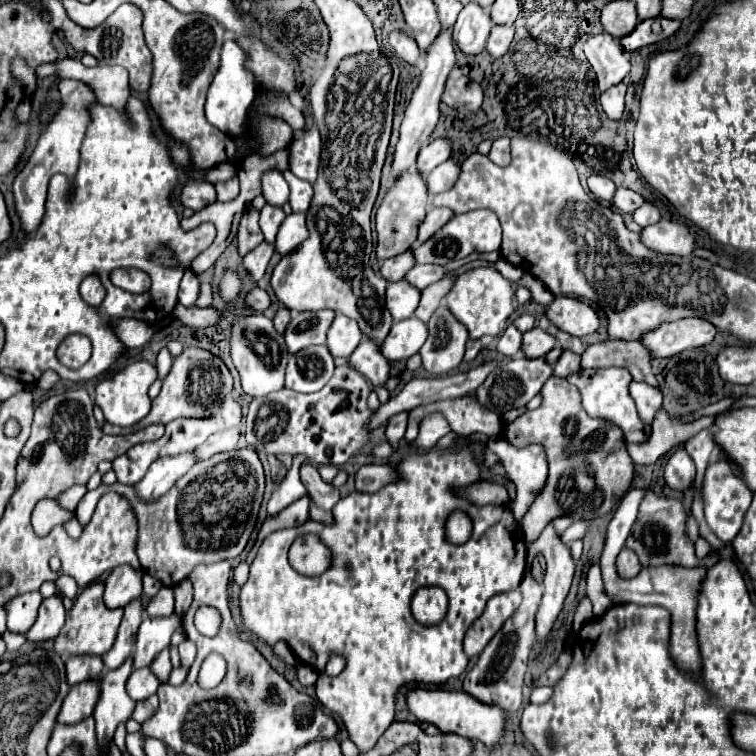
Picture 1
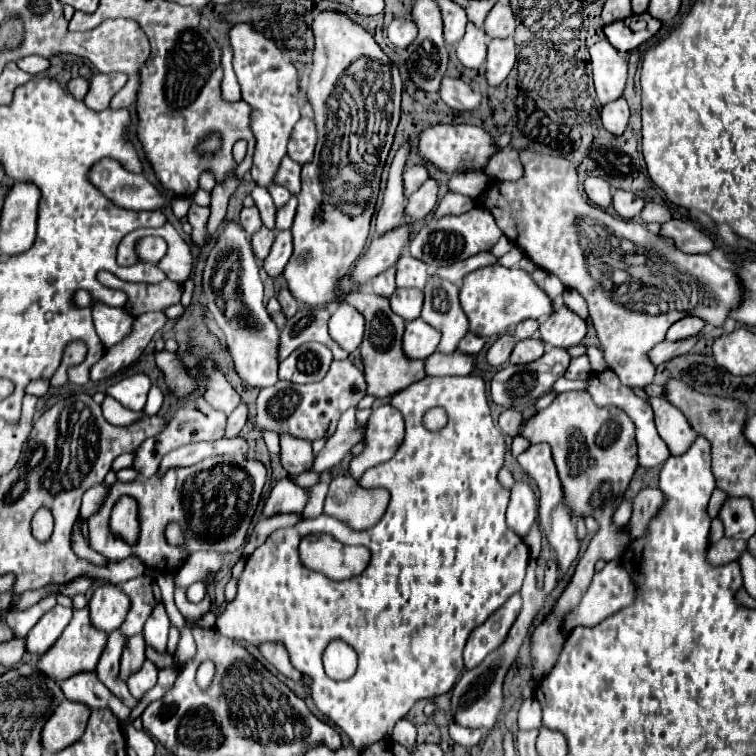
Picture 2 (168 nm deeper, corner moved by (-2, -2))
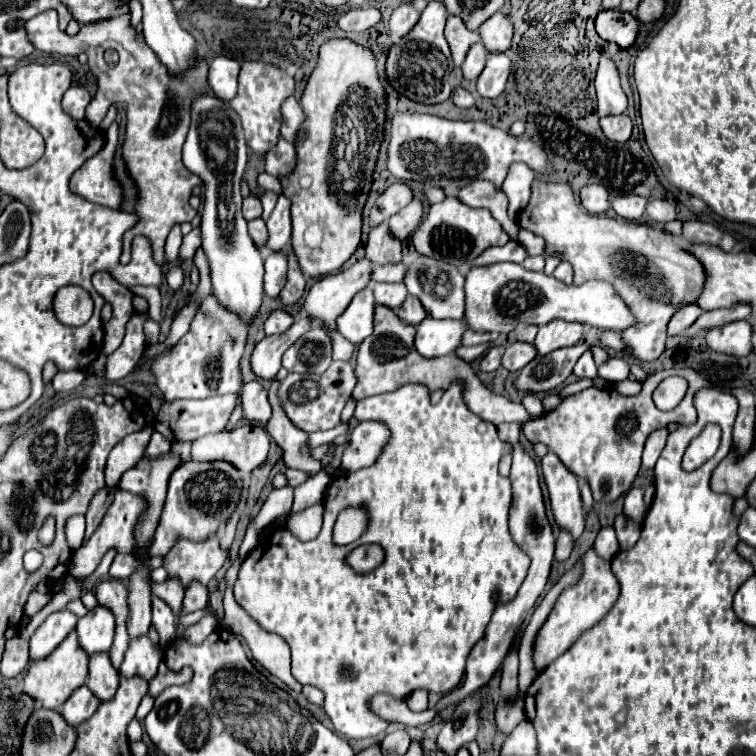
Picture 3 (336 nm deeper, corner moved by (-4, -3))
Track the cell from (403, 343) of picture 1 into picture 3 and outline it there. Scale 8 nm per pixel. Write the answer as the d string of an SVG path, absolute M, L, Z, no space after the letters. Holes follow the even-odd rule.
M424 318L422 324L416 326L416 350L424 358L440 358L452 354L466 330L464 320L434 320Z

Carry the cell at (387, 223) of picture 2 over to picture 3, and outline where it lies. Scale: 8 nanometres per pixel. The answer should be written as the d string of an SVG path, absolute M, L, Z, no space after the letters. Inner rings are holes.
M384 224L372 228L364 250L366 250L366 258L376 266L400 262L400 258L402 258L402 242L396 240L390 234L388 226L384 226Z

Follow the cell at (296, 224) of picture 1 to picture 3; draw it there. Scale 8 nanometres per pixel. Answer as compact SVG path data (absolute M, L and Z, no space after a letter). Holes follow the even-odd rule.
M272 252L264 262L264 296L278 300L280 292L286 284L286 252Z

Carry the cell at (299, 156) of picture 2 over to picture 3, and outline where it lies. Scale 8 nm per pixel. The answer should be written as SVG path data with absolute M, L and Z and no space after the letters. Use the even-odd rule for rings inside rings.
M290 96L286 100L286 104L282 104L282 128L280 134L288 140L288 142L296 142L296 134L300 130L300 124L304 122L304 112L298 104L298 100L294 96Z

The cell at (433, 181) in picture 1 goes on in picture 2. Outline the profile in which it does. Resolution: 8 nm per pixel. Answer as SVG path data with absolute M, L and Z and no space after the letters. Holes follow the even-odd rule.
M428 179L416 193L412 193L406 201L406 219L410 223L428 217L428 213L436 207L438 201L438 181Z

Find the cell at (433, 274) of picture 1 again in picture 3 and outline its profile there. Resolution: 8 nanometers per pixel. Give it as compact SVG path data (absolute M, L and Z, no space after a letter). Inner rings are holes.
M510 240L504 246L496 246L496 248L488 248L486 252L482 252L482 256L474 258L470 262L470 266L486 266L486 264L494 264L494 262L518 262L522 264L526 260L526 250L520 242Z

